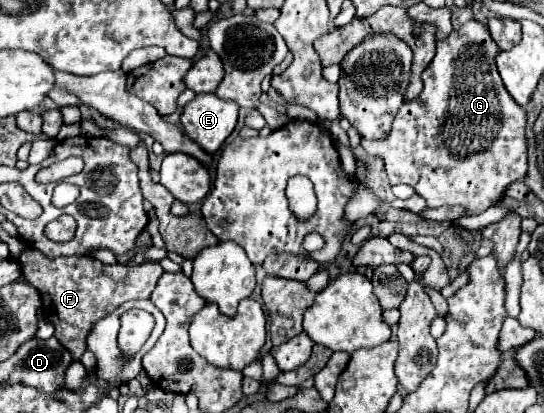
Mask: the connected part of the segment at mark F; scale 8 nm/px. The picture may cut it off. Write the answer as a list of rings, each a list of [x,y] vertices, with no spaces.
[[[25,249],[19,255],[19,265],[21,265],[21,273],[25,275],[25,279],[41,293],[41,297],[43,297],[43,315],[45,315],[47,321],[53,323],[55,337],[61,341],[61,345],[65,345],[65,349],[69,349],[73,359],[81,359],[81,355],[87,351],[87,343],[85,343],[87,335],[95,327],[95,323],[99,319],[103,319],[105,315],[115,311],[125,301],[149,299],[149,295],[153,293],[161,273],[163,273],[159,263],[145,263],[141,267],[129,269],[129,267],[125,267],[121,263],[105,265],[105,263],[101,263],[97,259],[91,259],[91,257],[57,257],[57,259],[49,259],[45,255],[41,255],[37,249]]]

